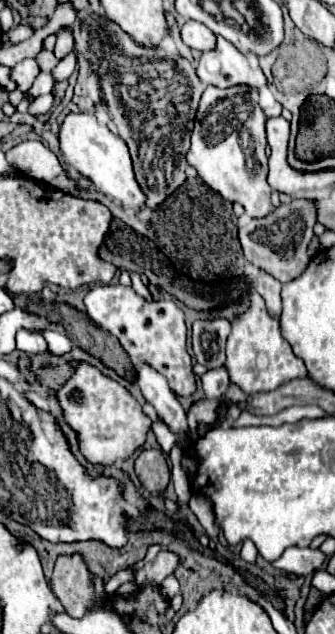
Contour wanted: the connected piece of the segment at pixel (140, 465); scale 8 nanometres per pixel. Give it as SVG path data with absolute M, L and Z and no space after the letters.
M142 450L136 458L136 474L146 474L148 492L162 496L170 482L170 468L160 450Z

